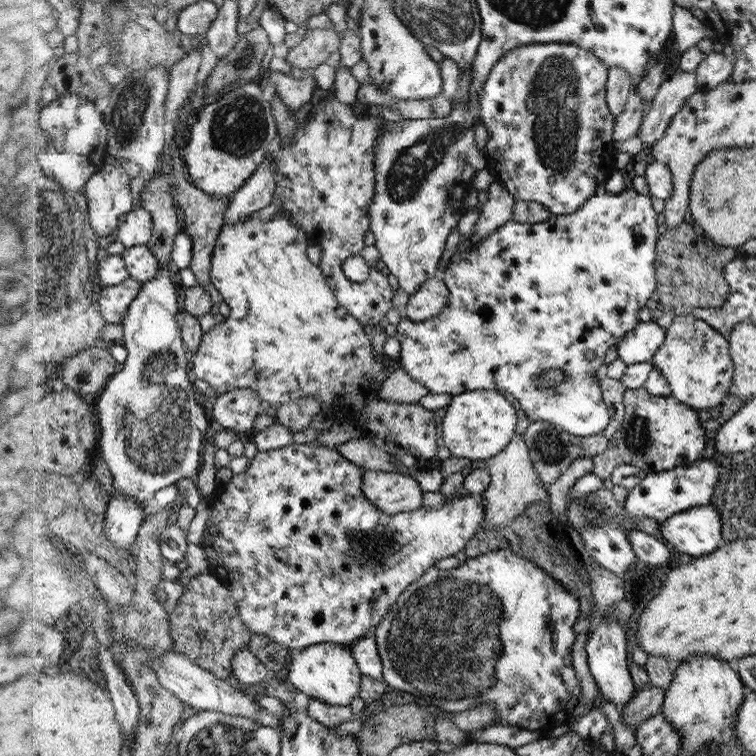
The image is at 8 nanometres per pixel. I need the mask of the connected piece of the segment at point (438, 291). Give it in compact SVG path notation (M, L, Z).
M440 276L424 281L416 294L408 298L406 318L413 321L423 321L438 316L448 304L448 287Z

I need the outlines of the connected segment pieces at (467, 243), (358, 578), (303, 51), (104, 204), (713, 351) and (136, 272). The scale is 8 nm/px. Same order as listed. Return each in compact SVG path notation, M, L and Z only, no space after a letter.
M495 180L488 188L488 200L482 204L480 217L476 221L473 232L469 236L461 236L456 244L452 256L458 252L470 252L480 245L485 239L496 233L503 224L512 221L515 197L511 191L498 180Z
M295 443L269 451L260 451L252 459L246 473L235 475L229 483L220 484L216 489L215 500L212 500L213 513L207 523L202 547L206 552L212 574L218 576L232 590L237 601L244 625L255 635L270 637L275 644L291 652L300 652L308 646L321 643L335 643L349 646L364 637L370 628L378 626L391 613L392 606L407 587L421 578L431 566L442 558L454 556L469 544L470 539L478 532L484 522L484 503L478 495L463 493L448 498L440 506L419 507L416 510L389 515L377 507L364 494L364 469L342 457L334 448L316 446L307 443Z
M310 29L303 35L303 40L288 49L286 62L294 68L307 71L324 64L342 44L334 29Z
M108 155L105 164L102 166L102 170L91 178L84 191L89 199L89 223L92 229L94 229L98 239L112 236L112 232L114 232L116 228L121 228L121 224L127 214L130 214L130 212L138 207L136 198L134 198L134 190L132 190L134 179L126 174L126 170L124 170L122 166L118 167L114 165L114 163L118 163L116 159L120 158Z
M693 314L675 316L665 333L666 338L651 362L671 384L671 395L688 406L715 412L722 400L728 397L734 381L730 340L711 323Z
M148 245L132 246L122 254L131 276L144 284L155 281L162 270L162 263Z

